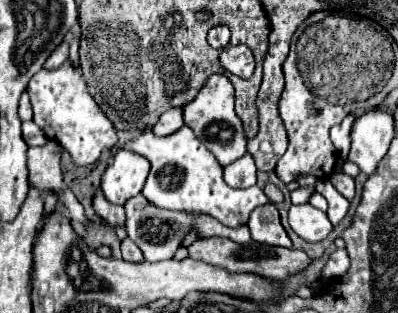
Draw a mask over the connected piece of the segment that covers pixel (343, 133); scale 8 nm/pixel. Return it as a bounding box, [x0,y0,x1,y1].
[330,116,354,160]

